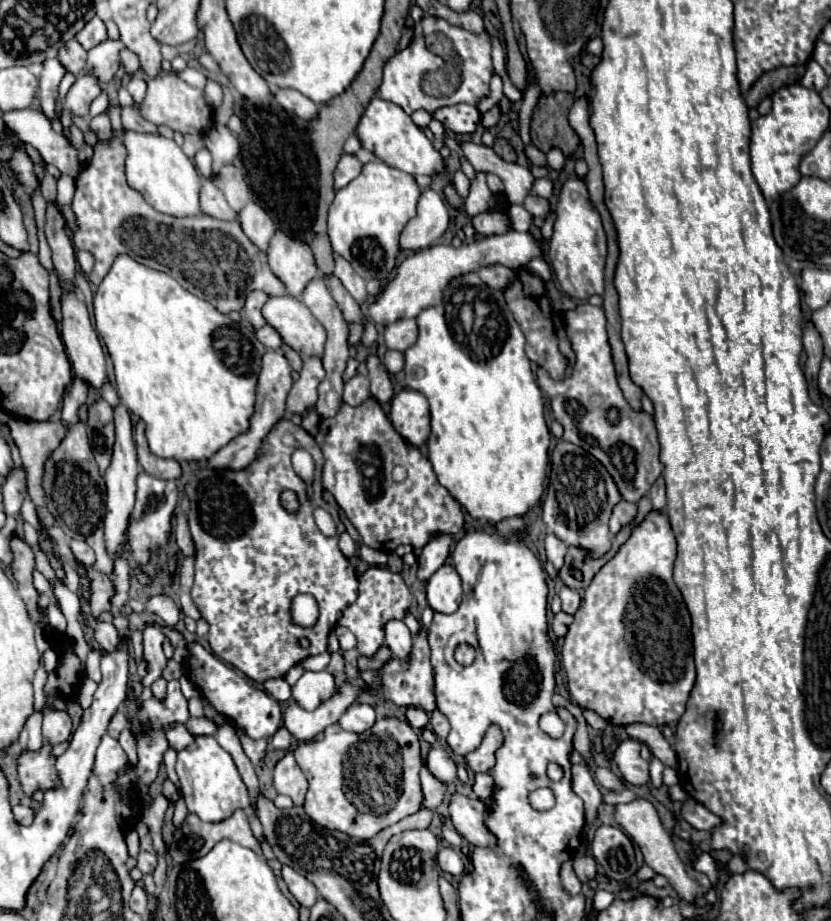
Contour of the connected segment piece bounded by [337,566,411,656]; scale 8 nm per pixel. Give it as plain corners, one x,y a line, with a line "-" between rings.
371,566
359,578
359,596
357,596
357,600
343,610
343,616
339,618
337,624
349,628
355,634
357,650
363,656
371,656
385,642
385,634
383,634
385,622
391,620
391,618
403,620
405,610
409,608
409,604
411,604
411,594
409,594
401,574
395,574
395,572
387,570
387,568

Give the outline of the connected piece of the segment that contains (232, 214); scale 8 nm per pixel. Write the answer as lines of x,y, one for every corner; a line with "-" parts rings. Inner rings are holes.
205,180
201,188
201,210
217,220
227,220
227,222
237,220
237,212
231,210
231,206
223,198
223,194
211,184
211,180

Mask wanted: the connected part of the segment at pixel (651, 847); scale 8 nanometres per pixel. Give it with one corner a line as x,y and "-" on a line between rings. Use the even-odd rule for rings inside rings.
635,798
629,804
617,804
615,806
615,820
625,830
625,834
629,834
633,842
637,842
637,846
641,848
641,854
645,858
645,864
651,866
657,874
665,876
681,898
685,898
687,902
693,902
695,896
699,896
699,894
703,894
705,890
711,888
711,880
705,874
701,874
693,866
687,866
687,864
681,862
681,858
675,852
671,836
665,832
663,824
659,820
659,814
649,800

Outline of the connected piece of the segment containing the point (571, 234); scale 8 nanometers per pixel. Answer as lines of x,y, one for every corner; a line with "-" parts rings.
569,178
563,184
555,214
557,220
549,244
549,260
557,280
561,282
561,288
571,298
579,300
587,300
593,294
603,294
603,268
607,256
607,242
599,212
593,208
585,182
581,178

